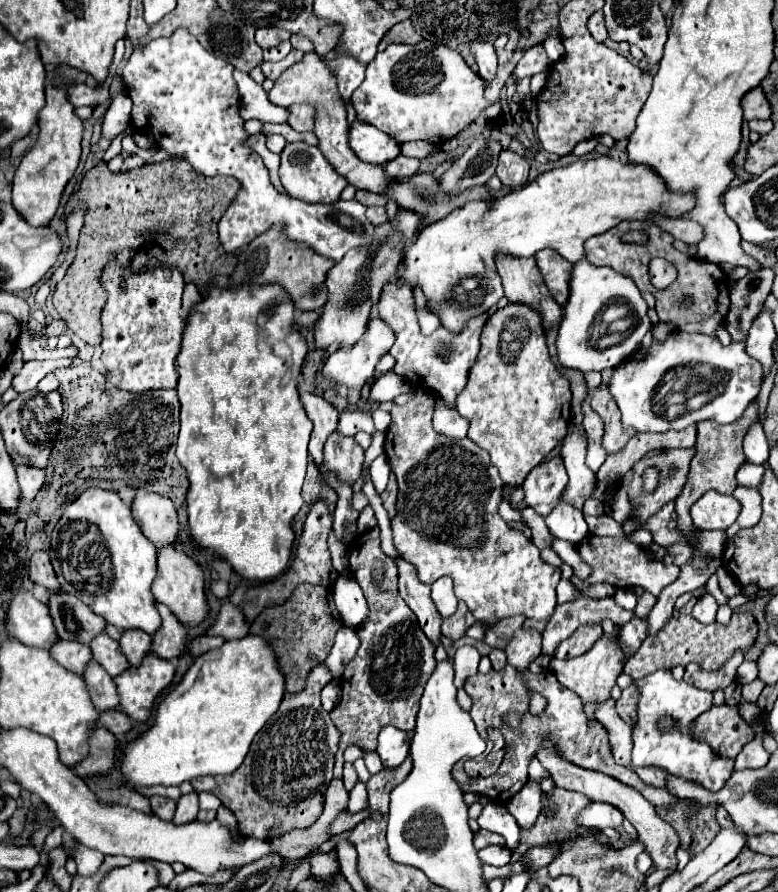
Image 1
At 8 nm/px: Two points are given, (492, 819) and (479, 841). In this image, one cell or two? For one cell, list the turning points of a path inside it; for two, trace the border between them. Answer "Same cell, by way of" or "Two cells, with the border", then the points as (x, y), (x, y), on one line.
Two cells, with the border (481, 829), (491, 830), (492, 832), (501, 834), (505, 838), (505, 845)

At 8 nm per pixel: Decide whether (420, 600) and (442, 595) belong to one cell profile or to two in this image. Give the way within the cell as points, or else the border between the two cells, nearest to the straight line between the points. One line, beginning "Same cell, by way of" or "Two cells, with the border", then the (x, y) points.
Two cells, with the border (431, 585), (432, 600), (434, 601), (434, 604), (436, 604), (436, 608), (438, 608), (438, 612), (440, 612), (443, 619)

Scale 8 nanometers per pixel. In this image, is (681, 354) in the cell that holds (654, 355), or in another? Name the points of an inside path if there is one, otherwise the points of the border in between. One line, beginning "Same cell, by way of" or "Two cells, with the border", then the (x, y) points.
Same cell, by way of (667, 354)

